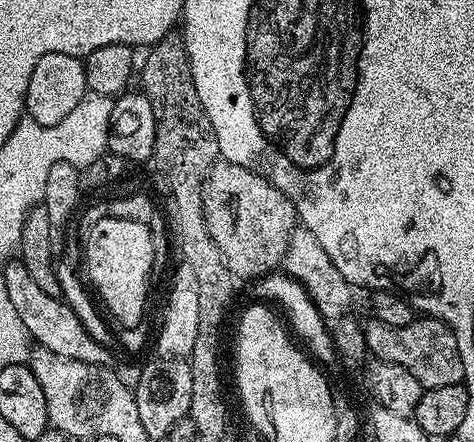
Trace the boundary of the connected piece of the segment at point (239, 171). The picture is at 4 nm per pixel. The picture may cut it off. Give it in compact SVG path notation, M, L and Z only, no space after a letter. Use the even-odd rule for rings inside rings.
M219 161L209 173L203 192L203 209L205 224L210 237L221 251L229 274L238 280L254 281L269 272L276 272L282 266L291 233L299 226L297 210L284 191L278 191L272 182L261 175L256 175L252 166L244 163L227 163Z

